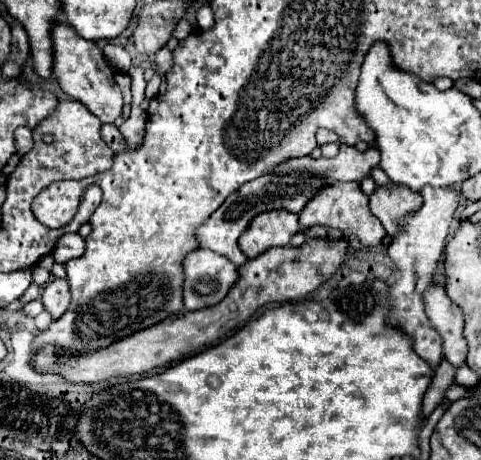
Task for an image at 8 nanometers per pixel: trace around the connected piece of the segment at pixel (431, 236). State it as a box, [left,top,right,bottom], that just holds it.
[387,188,459,370]

